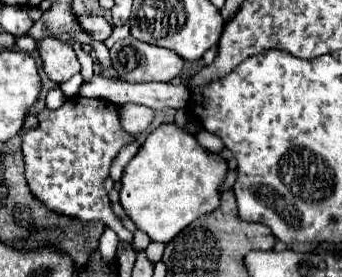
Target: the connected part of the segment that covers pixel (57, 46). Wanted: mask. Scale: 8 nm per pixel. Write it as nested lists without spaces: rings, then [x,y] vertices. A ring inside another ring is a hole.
[[[45,37],[37,41],[37,51],[43,61],[43,71],[55,83],[69,81],[81,69],[73,47],[61,39]]]

